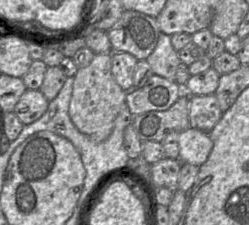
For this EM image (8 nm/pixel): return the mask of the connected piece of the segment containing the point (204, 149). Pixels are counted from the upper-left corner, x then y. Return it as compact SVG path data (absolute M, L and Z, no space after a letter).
M189 127L179 133L179 160L196 166L202 165L213 148L209 133Z

